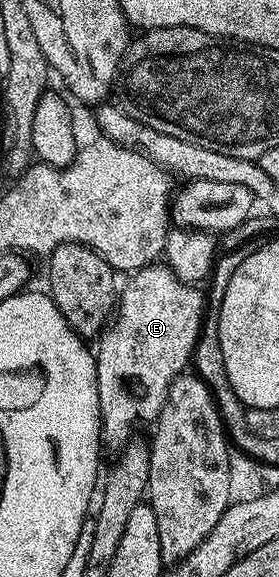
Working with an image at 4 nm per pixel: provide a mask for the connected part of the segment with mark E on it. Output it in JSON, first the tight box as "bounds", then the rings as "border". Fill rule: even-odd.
{"bounds":[94,264,205,452],"border":[[[166,264],[144,266],[143,269],[134,271],[128,278],[131,279],[128,280],[127,287],[124,290],[122,287],[121,293],[118,295],[117,309],[113,315],[113,321],[98,339],[97,345],[99,345],[99,350],[97,346],[97,349],[94,351],[95,367],[97,368],[97,396],[99,397],[99,433],[102,445],[106,449],[108,446],[112,452],[124,450],[127,447],[127,443],[136,437],[135,426],[141,425],[142,422],[147,422],[147,424],[154,423],[155,419],[158,418],[161,408],[167,399],[169,384],[178,374],[184,373],[192,361],[195,352],[195,342],[199,338],[200,330],[203,329],[203,316],[205,313],[204,291],[198,285],[182,282]]]}

